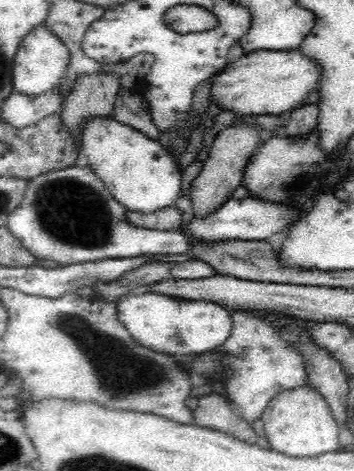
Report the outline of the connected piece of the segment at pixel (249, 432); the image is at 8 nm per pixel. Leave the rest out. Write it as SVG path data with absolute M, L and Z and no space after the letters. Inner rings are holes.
M217 393L203 395L193 412L192 425L218 430L246 443L256 445L258 436L251 424L240 418L232 404Z

